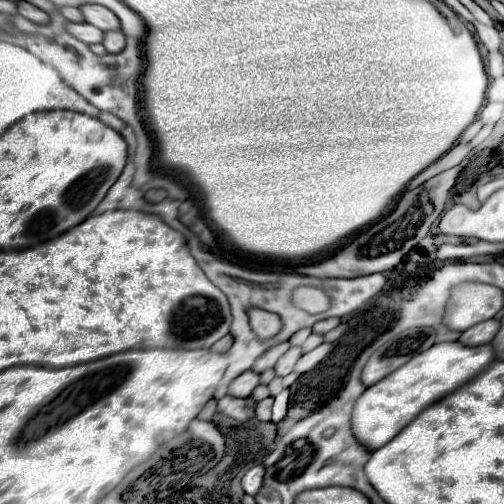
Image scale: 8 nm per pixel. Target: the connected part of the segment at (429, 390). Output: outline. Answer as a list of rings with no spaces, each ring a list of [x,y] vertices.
[[[441,342],[413,356],[405,366],[397,368],[397,372],[391,372],[389,376],[385,376],[385,380],[367,388],[359,396],[359,400],[355,402],[353,420],[351,420],[355,438],[363,446],[371,448],[371,452],[385,446],[411,420],[415,420],[419,412],[439,402],[443,396],[455,392],[459,386],[467,384],[473,376],[483,372],[493,360],[495,360],[495,352],[491,344],[467,348],[465,344],[459,344],[459,342]]]

